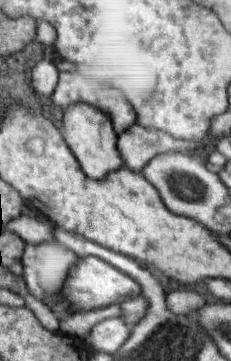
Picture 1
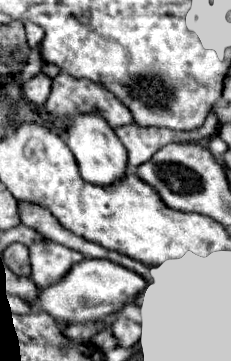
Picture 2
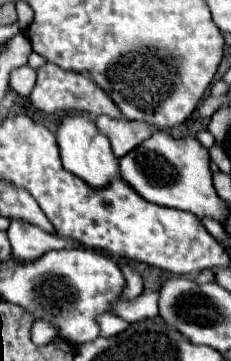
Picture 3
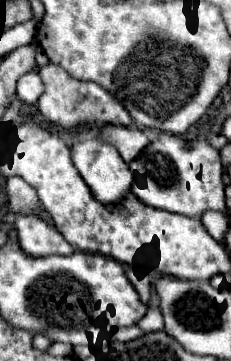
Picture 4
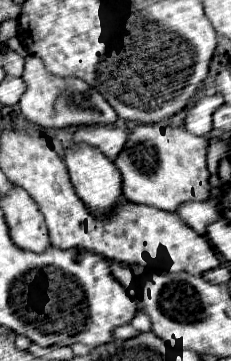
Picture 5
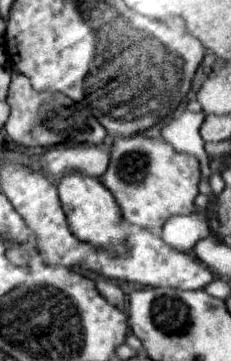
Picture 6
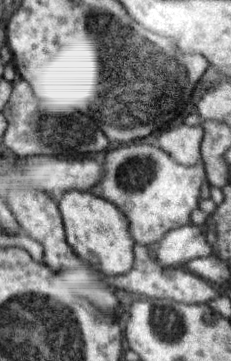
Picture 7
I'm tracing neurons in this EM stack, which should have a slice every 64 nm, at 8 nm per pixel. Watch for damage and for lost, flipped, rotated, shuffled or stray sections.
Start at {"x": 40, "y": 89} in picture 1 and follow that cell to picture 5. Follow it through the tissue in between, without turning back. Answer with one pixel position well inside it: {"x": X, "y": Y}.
{"x": 9, "y": 93}

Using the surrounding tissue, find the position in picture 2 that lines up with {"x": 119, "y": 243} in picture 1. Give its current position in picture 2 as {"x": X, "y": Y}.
{"x": 127, "y": 241}

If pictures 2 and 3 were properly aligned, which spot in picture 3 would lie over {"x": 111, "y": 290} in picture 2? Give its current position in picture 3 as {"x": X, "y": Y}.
{"x": 91, "y": 279}

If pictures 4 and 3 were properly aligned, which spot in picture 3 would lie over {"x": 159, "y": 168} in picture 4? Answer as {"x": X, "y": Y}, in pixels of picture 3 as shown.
{"x": 147, "y": 163}

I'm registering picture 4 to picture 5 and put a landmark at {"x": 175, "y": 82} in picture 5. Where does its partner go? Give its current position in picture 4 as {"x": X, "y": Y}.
{"x": 188, "y": 88}

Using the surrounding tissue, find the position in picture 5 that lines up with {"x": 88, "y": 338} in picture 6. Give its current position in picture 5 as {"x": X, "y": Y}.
{"x": 94, "y": 321}

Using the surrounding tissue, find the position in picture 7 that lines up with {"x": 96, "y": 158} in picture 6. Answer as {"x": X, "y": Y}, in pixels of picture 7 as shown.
{"x": 98, "y": 168}

